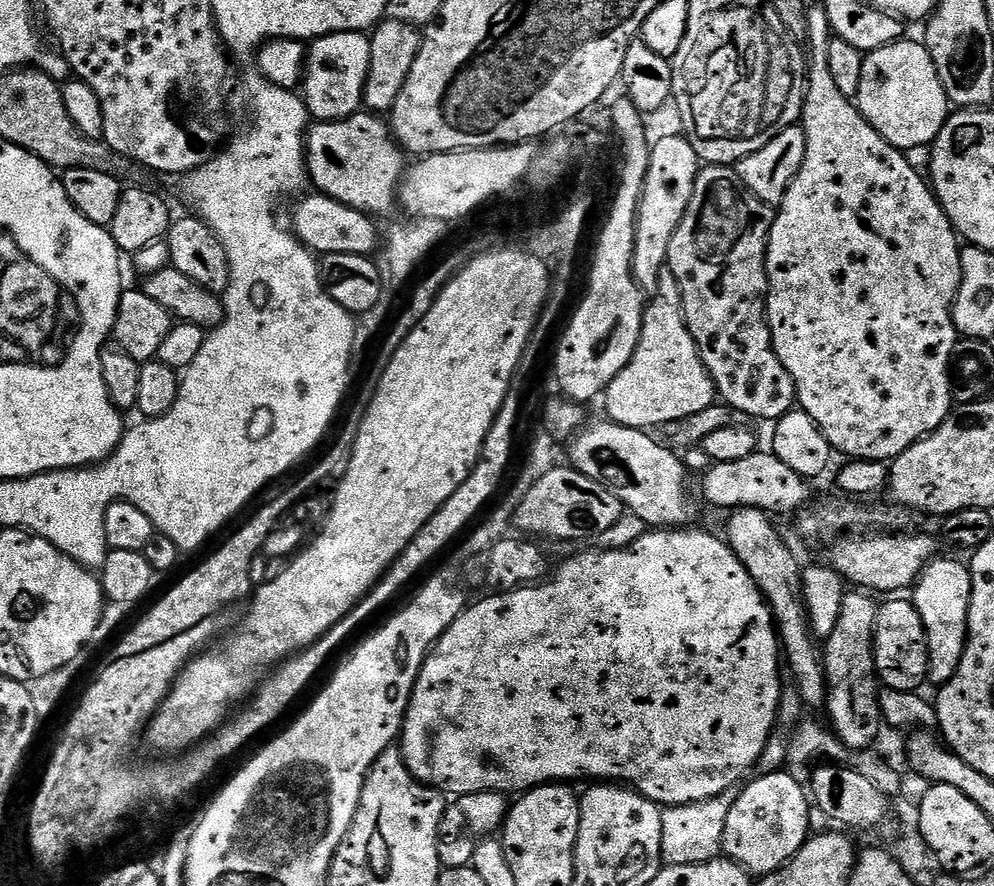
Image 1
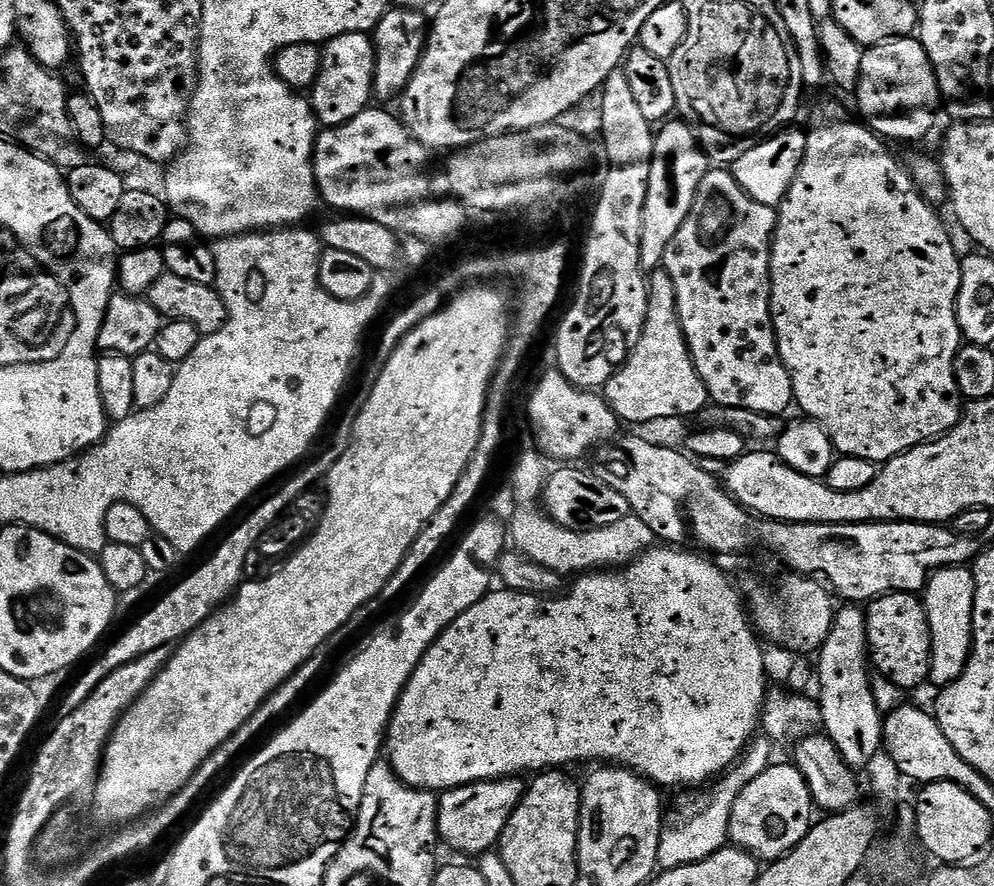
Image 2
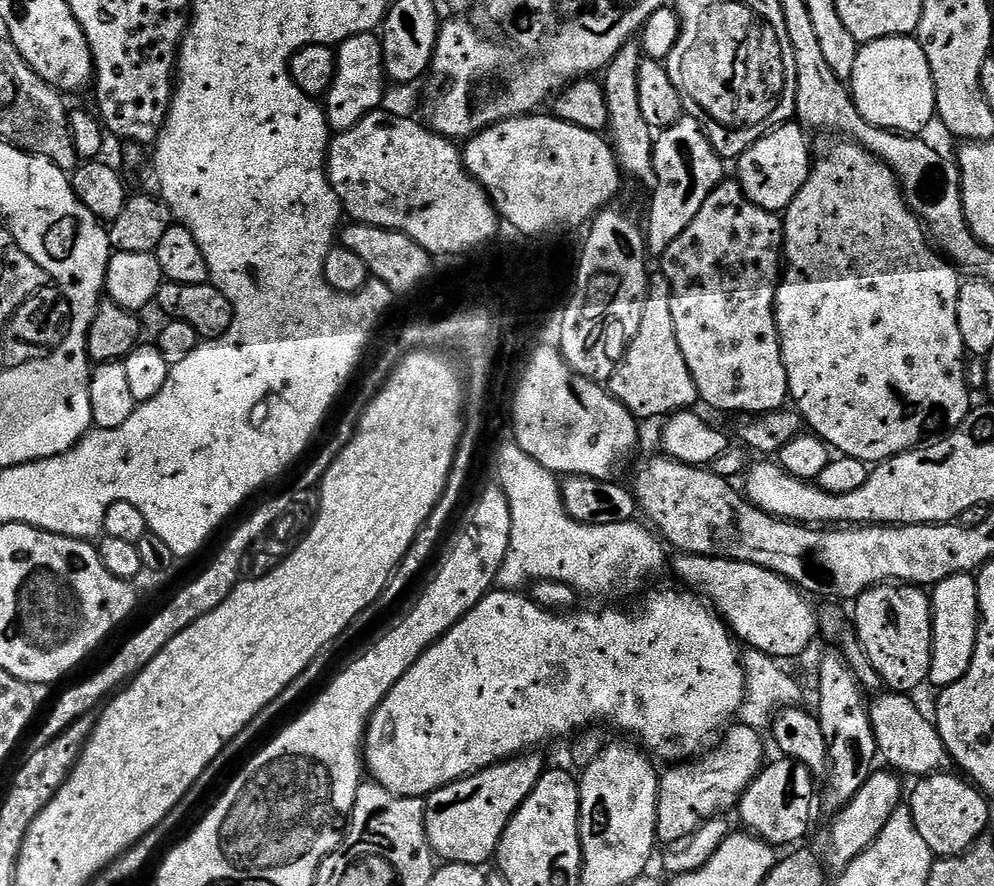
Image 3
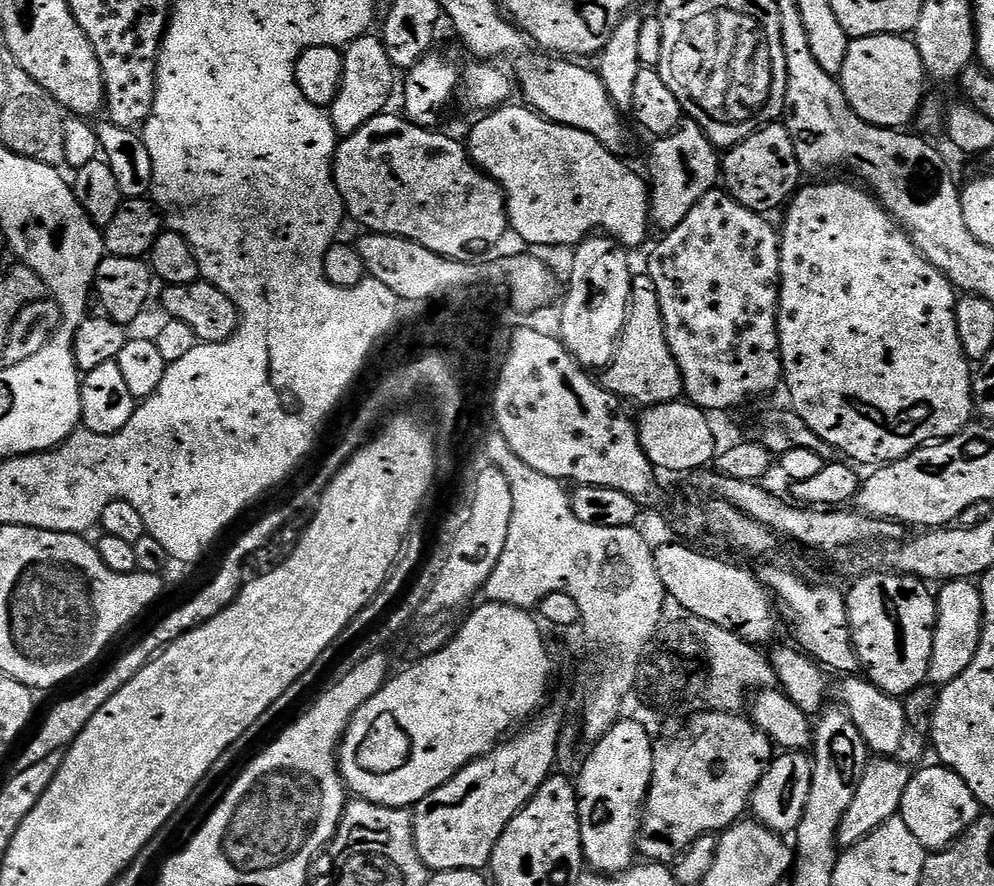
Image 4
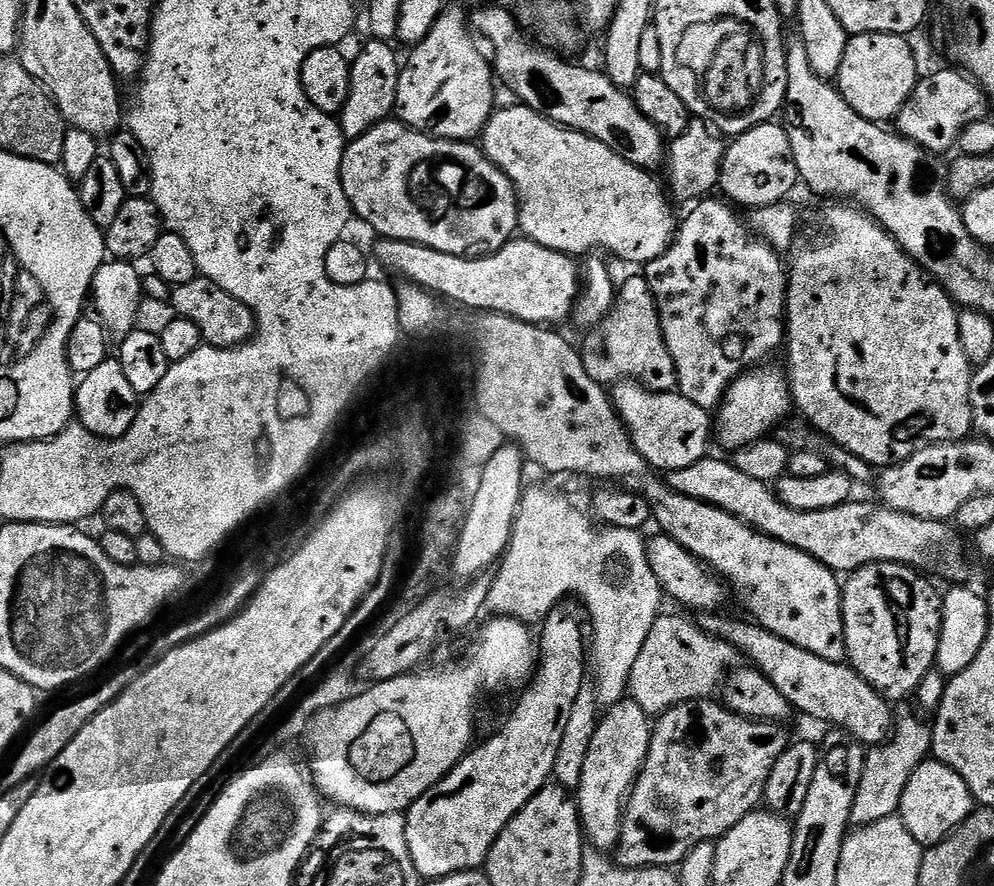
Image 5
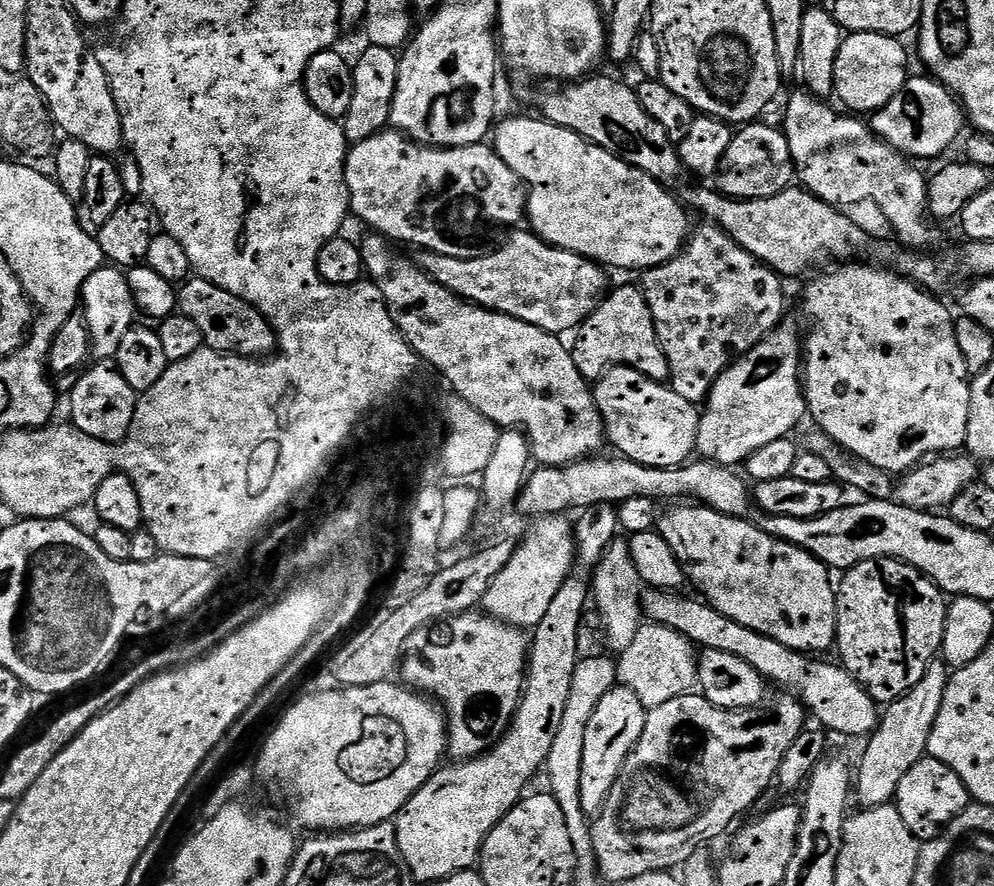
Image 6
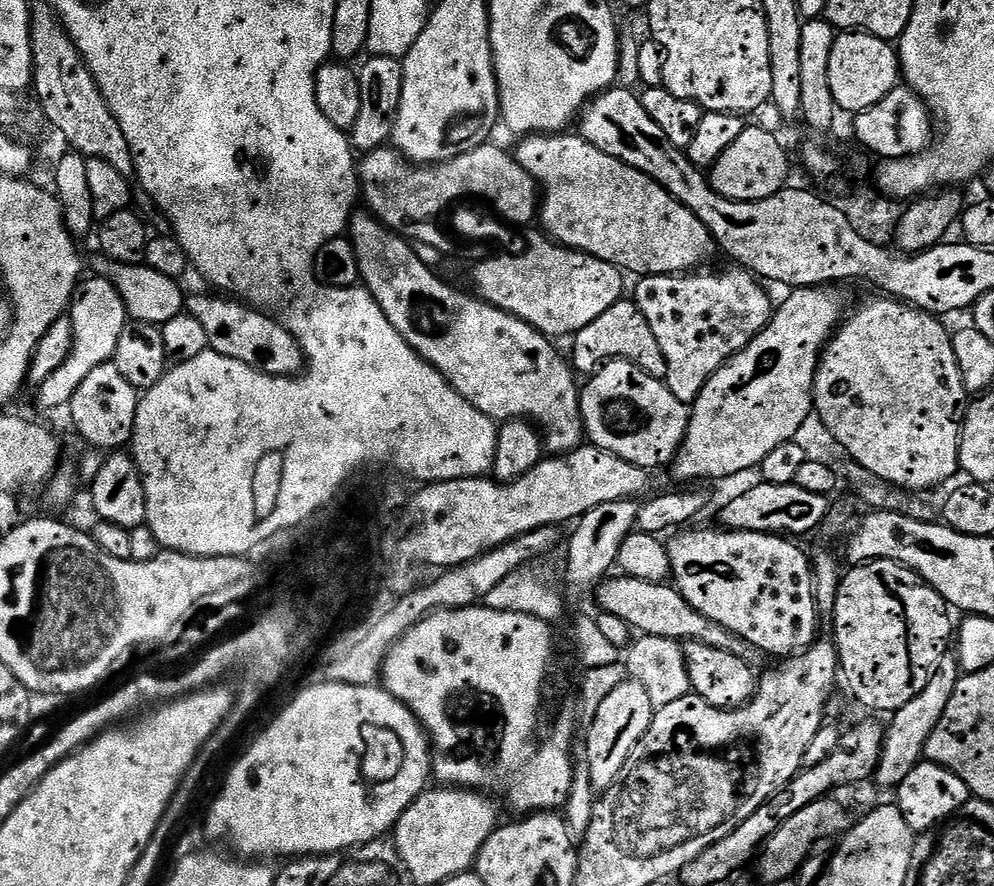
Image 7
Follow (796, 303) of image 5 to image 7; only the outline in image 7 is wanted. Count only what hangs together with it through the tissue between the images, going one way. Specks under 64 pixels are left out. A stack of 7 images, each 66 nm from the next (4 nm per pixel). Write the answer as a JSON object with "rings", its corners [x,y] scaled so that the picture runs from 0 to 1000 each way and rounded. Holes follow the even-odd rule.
{"rings":[[[885,336],[869,343],[861,353],[854,356],[841,371],[841,378],[828,394],[825,411],[821,414],[821,436],[819,439],[819,463],[824,466],[827,476],[839,493],[847,500],[852,514],[862,524],[866,524],[872,533],[881,537],[888,537],[893,545],[901,546],[904,551],[914,553],[938,553],[941,546],[957,540],[966,528],[966,480],[970,477],[972,457],[976,451],[976,444],[970,439],[968,418],[964,418],[964,404],[960,400],[958,389],[958,375],[950,371],[951,362],[947,358],[930,352],[927,348],[919,348],[907,339],[900,336]]]}

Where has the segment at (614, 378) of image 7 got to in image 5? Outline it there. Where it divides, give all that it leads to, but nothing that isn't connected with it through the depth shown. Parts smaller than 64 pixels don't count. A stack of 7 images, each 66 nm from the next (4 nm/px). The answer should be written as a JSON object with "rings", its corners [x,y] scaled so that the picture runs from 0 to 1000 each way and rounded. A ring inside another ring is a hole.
{"rings":[[[638,429],[624,430],[615,439],[614,446],[636,502],[657,530],[668,535],[690,530],[690,526],[698,526],[698,521],[709,518],[712,492],[714,497],[718,488],[713,462],[698,458],[698,454],[684,446],[683,441],[655,442]]]}

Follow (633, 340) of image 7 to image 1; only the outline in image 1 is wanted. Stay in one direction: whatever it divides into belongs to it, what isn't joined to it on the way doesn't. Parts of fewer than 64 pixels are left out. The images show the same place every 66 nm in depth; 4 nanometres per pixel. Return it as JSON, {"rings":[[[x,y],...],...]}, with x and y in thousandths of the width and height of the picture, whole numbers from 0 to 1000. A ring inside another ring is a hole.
{"rings":[[[669,300],[662,314],[659,330],[655,331],[654,337],[651,340],[642,391],[638,395],[634,409],[630,409],[630,413],[618,427],[618,431],[614,431],[614,436],[606,444],[608,460],[612,464],[609,465],[611,473],[631,483],[660,485],[656,483],[665,482],[664,484],[667,484],[686,472],[694,472],[694,467],[702,467],[705,463],[710,463],[720,450],[720,437],[716,435],[714,422],[702,400],[702,391],[688,362],[682,318],[675,305]]]}

